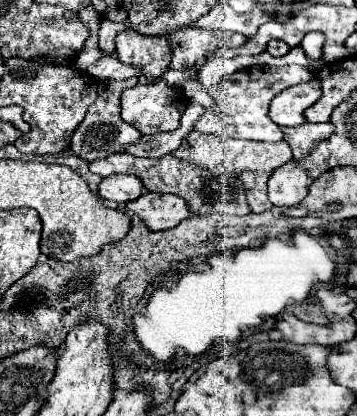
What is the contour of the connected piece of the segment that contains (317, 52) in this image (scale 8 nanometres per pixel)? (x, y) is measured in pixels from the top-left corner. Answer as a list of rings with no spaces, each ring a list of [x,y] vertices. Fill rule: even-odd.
[[[312,31],[304,35],[300,47],[306,51],[310,59],[320,59],[322,57],[322,47],[324,47],[324,35],[320,31]]]

